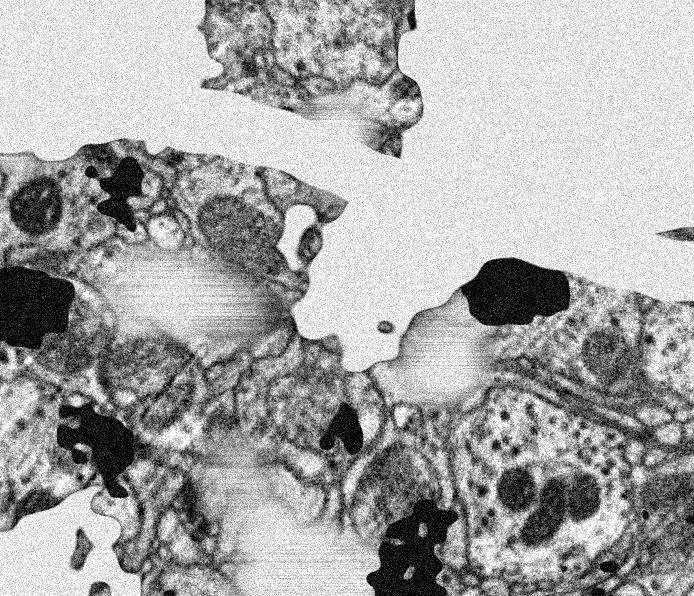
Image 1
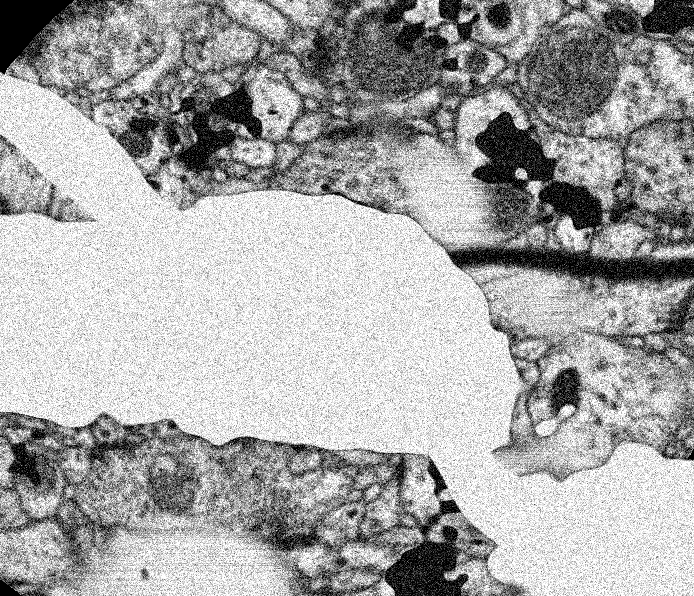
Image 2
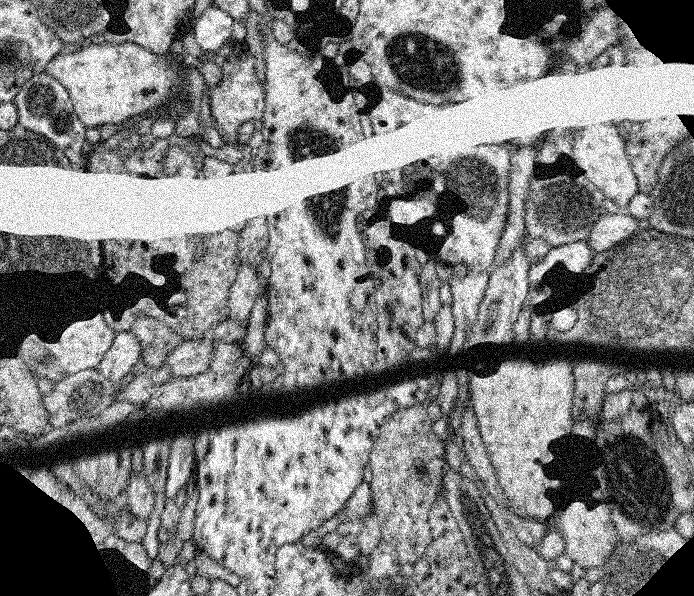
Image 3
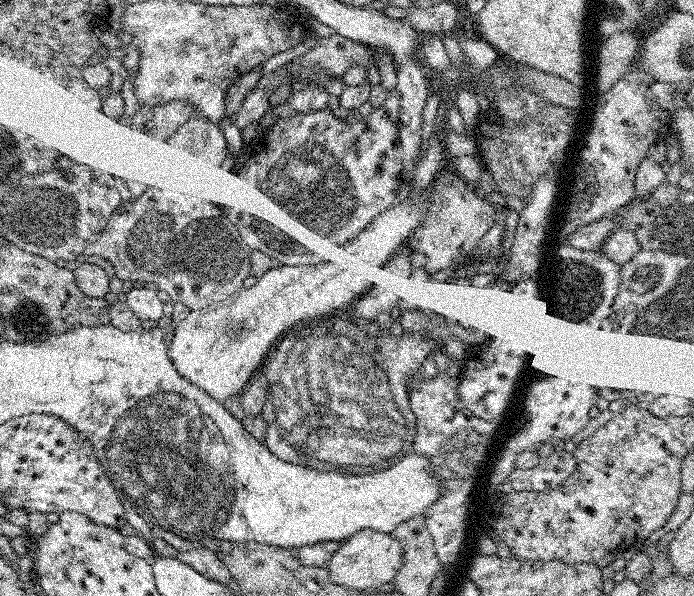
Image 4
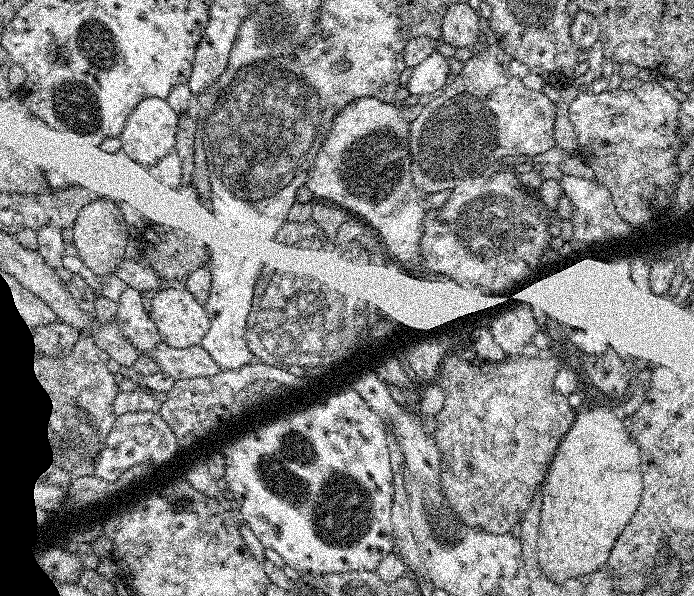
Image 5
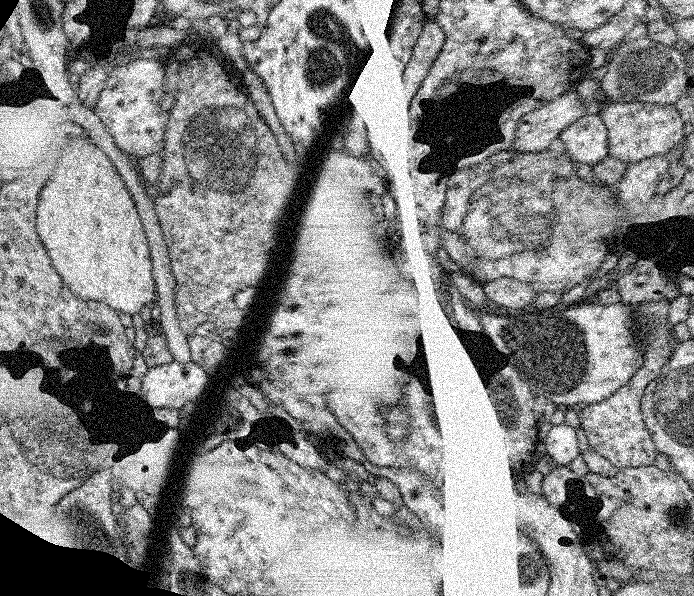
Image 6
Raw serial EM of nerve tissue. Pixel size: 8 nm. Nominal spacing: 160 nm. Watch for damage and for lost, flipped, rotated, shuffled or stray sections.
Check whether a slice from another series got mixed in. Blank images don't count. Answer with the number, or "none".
none

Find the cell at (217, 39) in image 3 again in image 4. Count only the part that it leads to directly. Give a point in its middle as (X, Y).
(145, 303)

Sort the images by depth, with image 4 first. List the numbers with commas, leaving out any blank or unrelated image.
4, 5, 1, 6, 2, 3

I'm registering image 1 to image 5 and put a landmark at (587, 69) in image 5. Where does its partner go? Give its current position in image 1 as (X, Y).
(240, 16)

